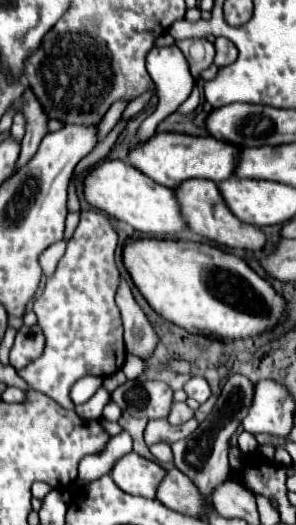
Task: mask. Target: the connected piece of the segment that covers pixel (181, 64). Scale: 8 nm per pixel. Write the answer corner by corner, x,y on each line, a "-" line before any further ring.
154,48
150,50
148,54
148,60
146,60
146,68
148,68
148,74
152,76
154,84
156,84
156,94
158,94
158,106
154,110
154,114
150,114
138,128
136,132
136,138
134,138
134,146
142,144
142,142
148,142
148,138
152,138
156,134
156,126
166,118
170,116
192,92
194,88
194,78
190,74
190,68
188,68
188,62
184,58
184,54
178,50
178,48

